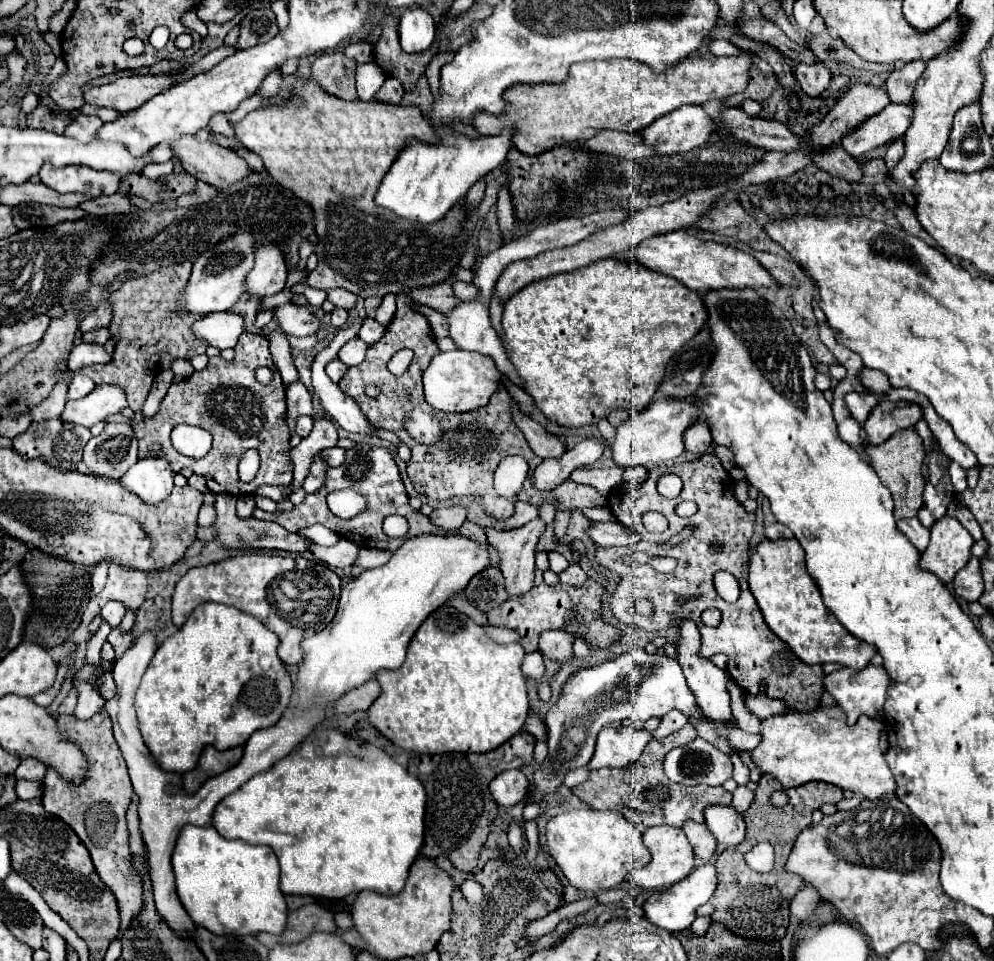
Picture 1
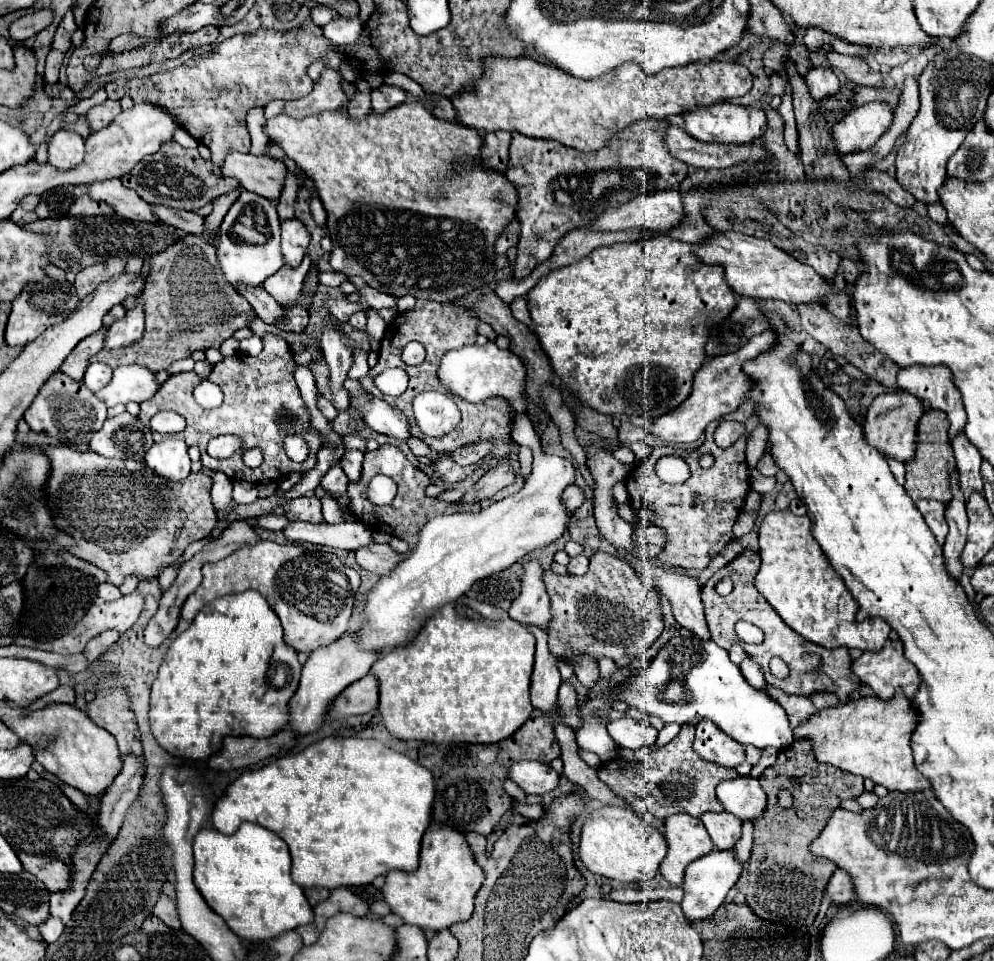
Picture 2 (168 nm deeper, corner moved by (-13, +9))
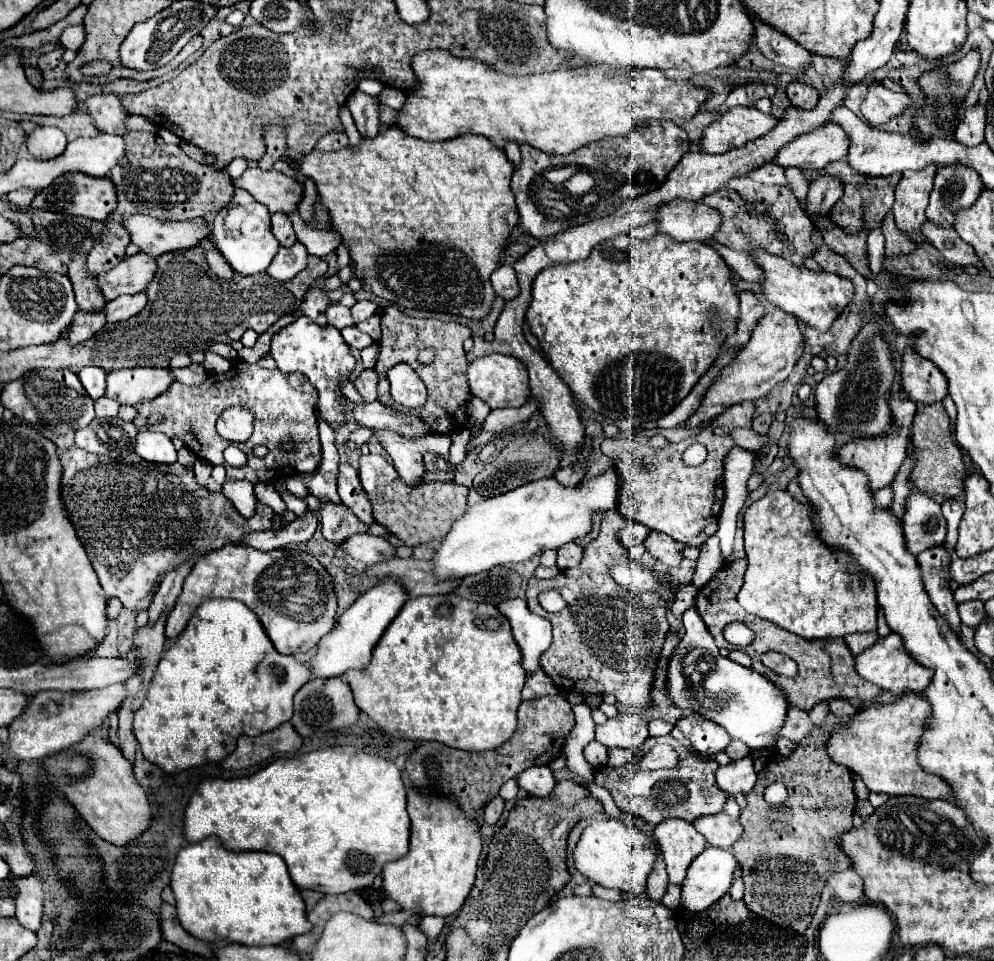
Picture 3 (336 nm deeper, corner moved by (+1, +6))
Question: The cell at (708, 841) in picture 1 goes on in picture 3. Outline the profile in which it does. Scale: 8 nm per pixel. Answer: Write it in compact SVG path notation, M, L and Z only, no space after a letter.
M726 812L716 816L702 816L700 820L694 820L694 826L700 834L704 834L708 844L716 848L730 848L744 832L742 824L730 818Z

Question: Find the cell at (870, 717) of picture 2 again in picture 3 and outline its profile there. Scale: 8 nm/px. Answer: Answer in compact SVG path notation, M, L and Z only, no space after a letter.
M908 692L892 704L870 704L862 708L850 722L848 728L836 730L828 742L828 756L836 764L860 774L864 784L872 792L886 792L890 796L922 796L928 800L948 800L952 790L940 776L930 776L918 766L918 738L924 734L930 716L928 700L916 692Z

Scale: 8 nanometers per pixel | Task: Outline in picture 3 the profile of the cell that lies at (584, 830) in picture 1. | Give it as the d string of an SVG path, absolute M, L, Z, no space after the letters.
M598 818L588 828L584 828L580 842L574 850L576 868L592 882L606 888L616 888L632 896L640 896L646 890L646 878L656 862L656 844L652 838L644 836L638 828L628 828L628 824L610 818Z

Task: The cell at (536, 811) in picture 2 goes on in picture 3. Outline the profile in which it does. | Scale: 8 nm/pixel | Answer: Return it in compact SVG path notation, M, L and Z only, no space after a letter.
M500 796L492 798L488 802L488 806L484 808L484 824L490 824L490 826L496 824L498 816L502 816L502 812L504 812L504 800Z

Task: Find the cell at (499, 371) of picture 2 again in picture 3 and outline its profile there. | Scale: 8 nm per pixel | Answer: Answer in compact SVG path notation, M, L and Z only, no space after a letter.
M490 354L468 364L468 384L472 394L482 398L490 408L520 408L530 398L528 372L520 360L504 354Z

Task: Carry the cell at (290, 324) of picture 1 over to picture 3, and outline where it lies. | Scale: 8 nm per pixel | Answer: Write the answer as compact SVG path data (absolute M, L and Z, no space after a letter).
M330 304L326 316L328 316L328 324L334 326L334 328L338 328L338 330L356 324L356 322L352 320L352 316L350 316L350 308L346 308L346 306L342 306L342 304Z

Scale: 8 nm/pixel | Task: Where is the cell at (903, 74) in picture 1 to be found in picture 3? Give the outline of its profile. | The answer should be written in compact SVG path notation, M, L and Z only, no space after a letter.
M820 176L816 178L808 188L808 198L804 204L804 210L810 218L826 216L828 210L836 204L836 200L842 196L842 184L836 178Z

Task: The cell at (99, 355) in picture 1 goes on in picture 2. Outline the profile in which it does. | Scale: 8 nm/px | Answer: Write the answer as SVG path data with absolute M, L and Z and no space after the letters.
M140 299L134 309L126 311L124 319L110 325L110 329L104 335L104 349L114 351L126 345L134 345L136 341L142 339L142 333L144 333L144 313L142 313L142 299Z

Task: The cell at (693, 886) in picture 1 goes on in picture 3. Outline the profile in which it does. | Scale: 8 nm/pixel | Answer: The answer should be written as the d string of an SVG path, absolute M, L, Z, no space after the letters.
M712 846L706 848L694 858L682 882L682 908L690 912L708 910L728 892L736 866L734 854Z

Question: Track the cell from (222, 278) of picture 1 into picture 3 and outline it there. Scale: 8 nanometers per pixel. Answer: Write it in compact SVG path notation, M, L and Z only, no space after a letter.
M236 188L236 194L228 208L216 214L214 224L212 224L212 240L216 248L222 252L226 262L240 274L250 276L264 272L270 262L274 260L280 244L274 240L272 230L270 230L270 212L264 204L256 202L248 192L242 188Z

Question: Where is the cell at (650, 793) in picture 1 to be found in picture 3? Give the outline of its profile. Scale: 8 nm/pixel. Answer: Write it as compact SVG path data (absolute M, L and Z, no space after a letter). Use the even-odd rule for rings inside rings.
M680 748L678 750L680 762L670 768L670 770L654 770L650 774L646 774L646 782L650 786L648 796L642 794L638 796L638 772L626 770L626 768L610 768L604 766L600 770L596 770L596 784L606 788L614 802L628 814L640 816L642 820L648 820L648 824L660 824L666 818L682 818L682 820L696 820L700 816L708 816L708 814L718 814L724 810L726 800L730 798L726 792L720 792L720 788L716 788L716 768L718 762L716 760L702 760L694 754L690 754L688 750ZM704 764L708 764L708 768L704 768Z

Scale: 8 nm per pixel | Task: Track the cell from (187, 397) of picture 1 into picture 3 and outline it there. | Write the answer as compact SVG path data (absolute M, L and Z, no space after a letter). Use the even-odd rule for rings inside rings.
M270 354L262 356L254 364L236 360L236 362L232 362L232 368L226 374L208 376L206 382L200 386L186 386L186 384L174 382L166 392L162 392L154 400L136 404L136 410L138 410L138 418L134 420L134 424L140 430L150 429L146 426L148 416L152 416L154 412L162 414L164 422L152 424L152 428L164 432L170 438L174 438L174 436L182 438L184 444L202 460L206 460L210 464L224 464L228 480L250 480L252 484L270 482L270 480L278 480L282 474L286 478L290 474L294 476L300 472L314 472L314 470L318 470L320 460L322 460L318 424L316 424L316 420L318 420L316 390L300 374L282 374L276 368ZM232 404L246 404L256 414L254 434L242 444L224 440L216 432L218 416L222 414L222 410L226 410ZM286 436L298 444L296 450L286 452L286 450L278 448L280 438L286 438ZM228 446L236 446L246 454L246 458L248 458L246 466L234 468L224 462L222 452ZM254 446L266 446L268 454L264 458L256 458L252 454Z

